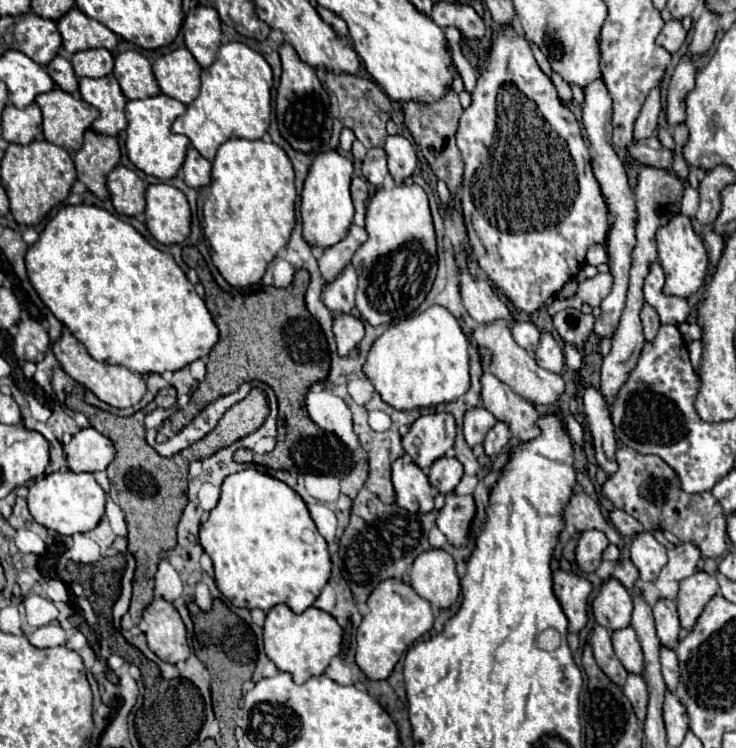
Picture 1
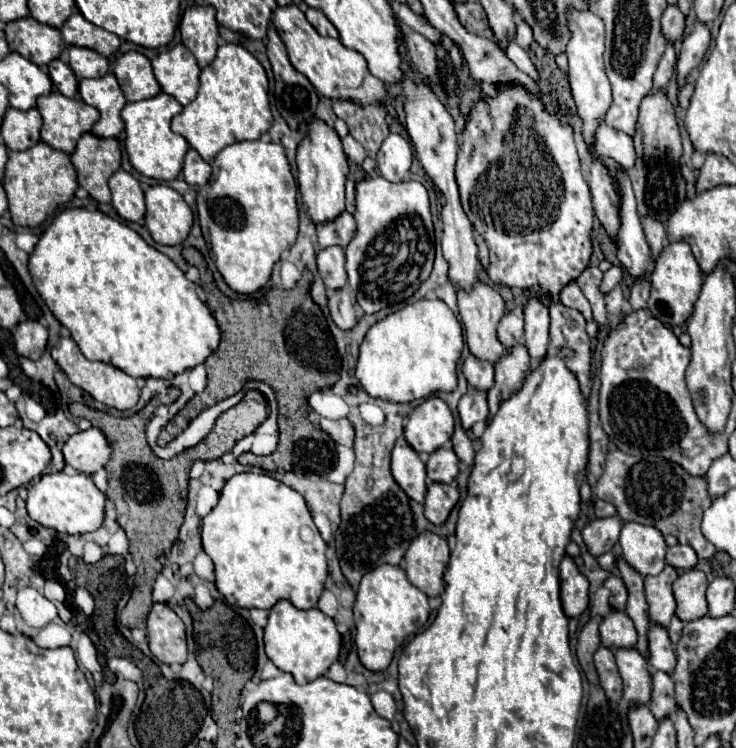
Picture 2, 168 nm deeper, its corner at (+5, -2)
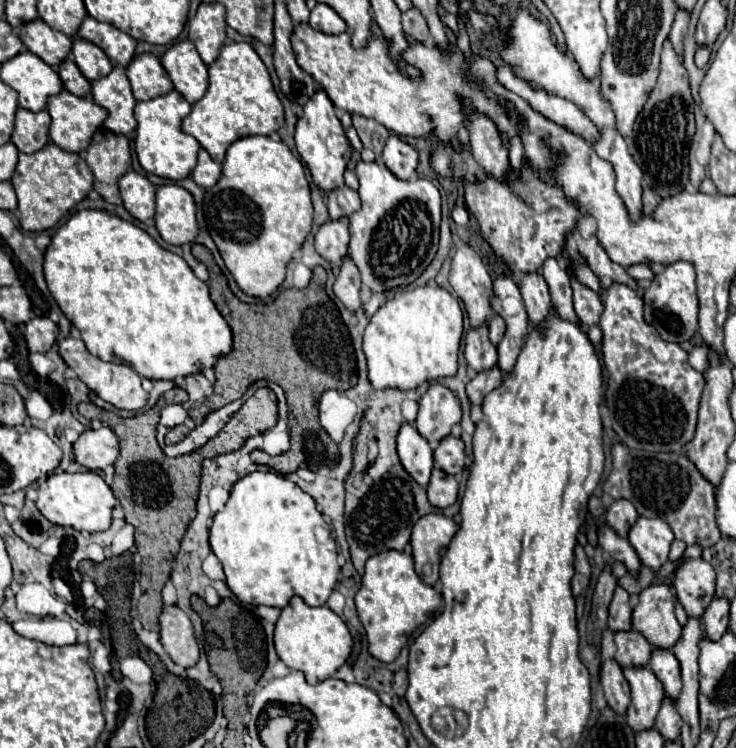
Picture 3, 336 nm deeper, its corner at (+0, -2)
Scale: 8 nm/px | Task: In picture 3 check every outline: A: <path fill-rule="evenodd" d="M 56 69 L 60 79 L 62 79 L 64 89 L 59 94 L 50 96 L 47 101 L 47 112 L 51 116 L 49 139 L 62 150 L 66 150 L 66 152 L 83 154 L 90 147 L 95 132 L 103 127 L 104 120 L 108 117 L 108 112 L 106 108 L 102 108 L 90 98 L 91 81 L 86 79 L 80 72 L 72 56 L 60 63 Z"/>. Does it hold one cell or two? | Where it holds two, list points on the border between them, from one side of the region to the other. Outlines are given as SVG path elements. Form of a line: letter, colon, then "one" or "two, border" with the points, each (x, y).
A: two, border (64, 89), (75, 95), (89, 97)

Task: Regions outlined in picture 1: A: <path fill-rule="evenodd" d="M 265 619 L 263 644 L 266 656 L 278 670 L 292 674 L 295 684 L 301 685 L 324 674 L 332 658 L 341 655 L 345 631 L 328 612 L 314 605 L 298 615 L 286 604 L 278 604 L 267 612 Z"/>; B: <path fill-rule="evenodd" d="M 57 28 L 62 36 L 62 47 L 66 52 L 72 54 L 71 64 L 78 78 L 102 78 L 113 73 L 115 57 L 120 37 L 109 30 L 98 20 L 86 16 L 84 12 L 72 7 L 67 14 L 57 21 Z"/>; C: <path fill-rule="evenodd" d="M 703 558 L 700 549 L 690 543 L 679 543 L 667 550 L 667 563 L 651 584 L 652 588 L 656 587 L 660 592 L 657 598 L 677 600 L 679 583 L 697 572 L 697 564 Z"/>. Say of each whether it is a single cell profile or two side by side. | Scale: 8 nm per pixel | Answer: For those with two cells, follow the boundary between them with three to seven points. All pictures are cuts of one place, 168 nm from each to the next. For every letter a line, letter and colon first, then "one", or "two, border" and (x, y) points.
A: one
B: two, border (113, 52), (105, 47), (96, 47), (81, 49), (72, 55)
C: one

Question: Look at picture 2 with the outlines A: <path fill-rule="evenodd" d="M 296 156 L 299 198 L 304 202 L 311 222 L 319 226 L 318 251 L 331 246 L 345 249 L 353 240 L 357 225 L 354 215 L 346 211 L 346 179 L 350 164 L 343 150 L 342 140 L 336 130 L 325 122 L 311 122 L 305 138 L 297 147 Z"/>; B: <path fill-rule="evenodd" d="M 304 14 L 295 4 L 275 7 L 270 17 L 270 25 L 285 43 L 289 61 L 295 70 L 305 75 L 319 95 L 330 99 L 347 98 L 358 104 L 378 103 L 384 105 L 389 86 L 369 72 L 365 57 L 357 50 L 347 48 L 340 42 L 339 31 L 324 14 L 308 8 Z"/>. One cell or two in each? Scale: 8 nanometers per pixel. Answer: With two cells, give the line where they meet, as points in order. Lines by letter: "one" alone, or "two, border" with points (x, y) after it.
A: two, border (346, 211), (332, 220), (319, 226)
B: two, border (306, 14), (306, 19), (321, 35), (339, 39)

